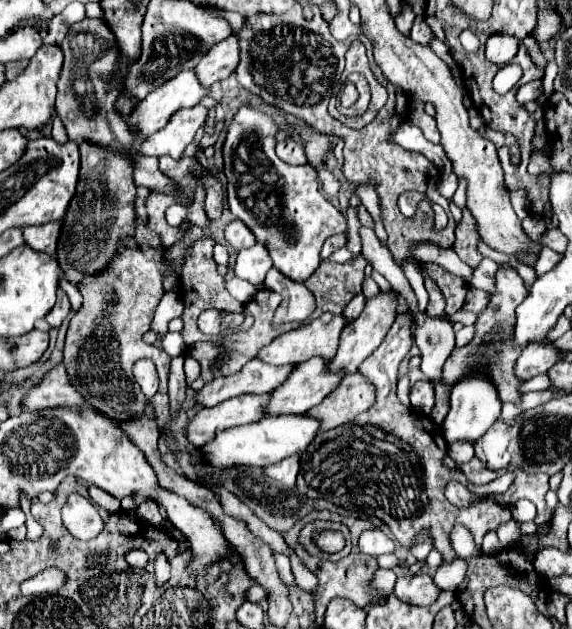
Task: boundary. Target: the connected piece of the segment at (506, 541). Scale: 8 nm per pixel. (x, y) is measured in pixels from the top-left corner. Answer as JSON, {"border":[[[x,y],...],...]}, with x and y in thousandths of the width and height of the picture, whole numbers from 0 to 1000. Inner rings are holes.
{"border":[[[895,825],[895,828],[888,828],[885,835],[878,835],[878,838],[871,841],[871,854],[874,854],[878,870],[902,866],[902,863],[906,863],[906,857],[909,857],[909,847],[906,847],[906,831]]]}

